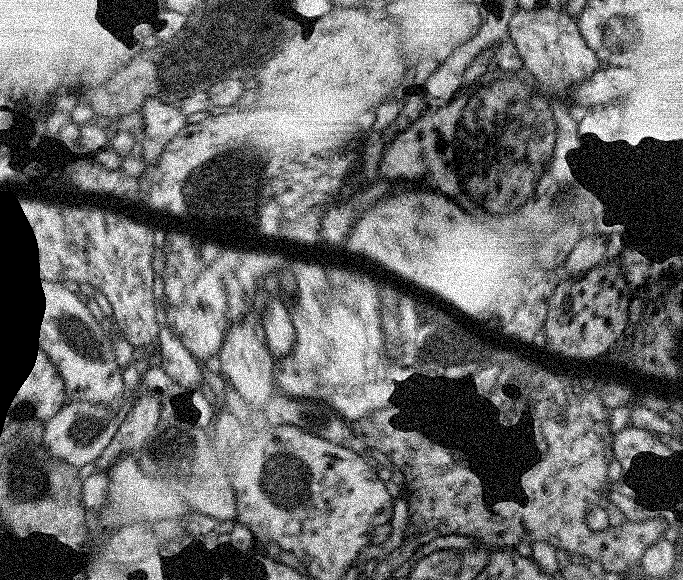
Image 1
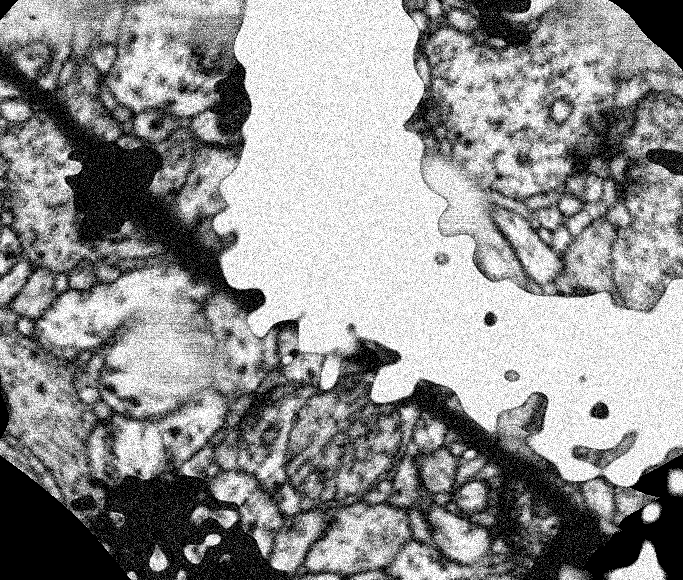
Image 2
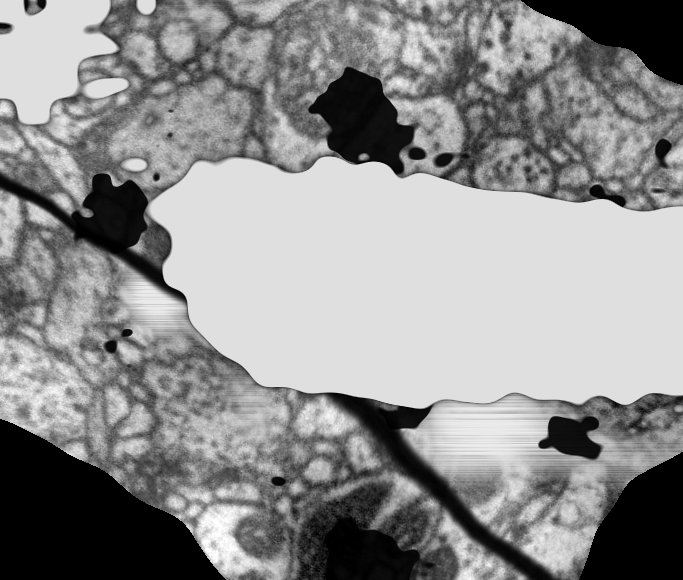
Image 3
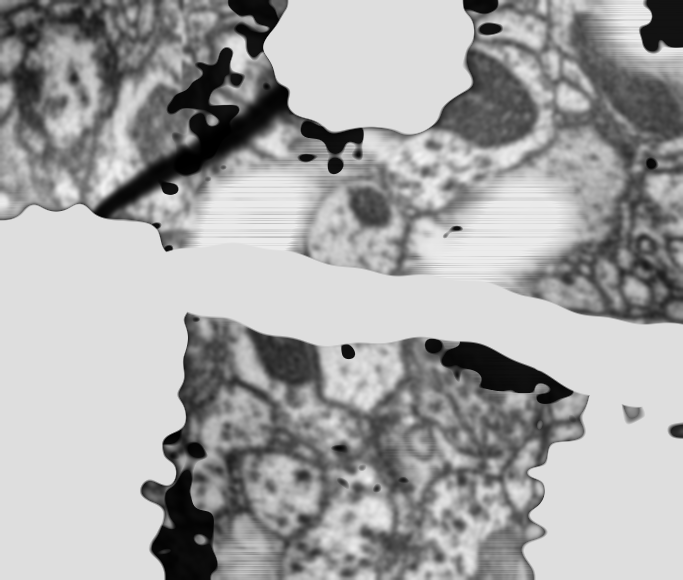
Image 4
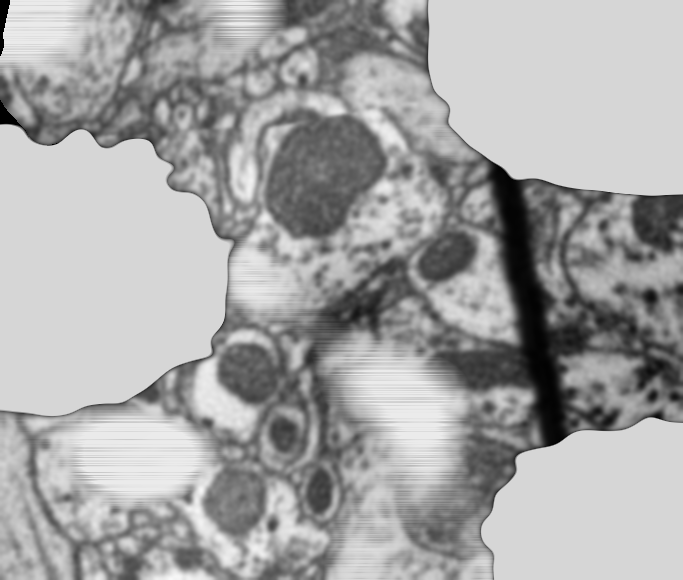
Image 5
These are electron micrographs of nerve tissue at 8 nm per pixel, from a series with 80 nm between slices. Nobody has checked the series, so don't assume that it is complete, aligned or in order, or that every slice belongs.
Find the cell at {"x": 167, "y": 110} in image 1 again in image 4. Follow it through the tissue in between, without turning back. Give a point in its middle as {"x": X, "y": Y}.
{"x": 527, "y": 30}

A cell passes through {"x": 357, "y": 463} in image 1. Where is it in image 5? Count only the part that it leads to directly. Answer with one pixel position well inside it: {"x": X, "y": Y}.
{"x": 251, "y": 521}

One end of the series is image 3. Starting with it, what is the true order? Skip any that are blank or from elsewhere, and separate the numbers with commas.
3, 5, 4, 2, 1

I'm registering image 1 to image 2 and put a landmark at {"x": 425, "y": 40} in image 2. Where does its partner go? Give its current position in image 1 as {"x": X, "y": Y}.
{"x": 149, "y": 343}

